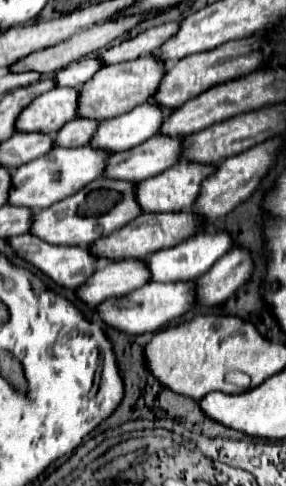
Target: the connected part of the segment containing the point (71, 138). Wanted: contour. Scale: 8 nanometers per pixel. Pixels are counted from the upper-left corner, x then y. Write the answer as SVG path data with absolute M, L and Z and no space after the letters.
M79 116L77 120L71 120L61 128L61 132L57 134L57 146L65 146L65 148L85 146L91 142L97 128L99 128L99 120Z

